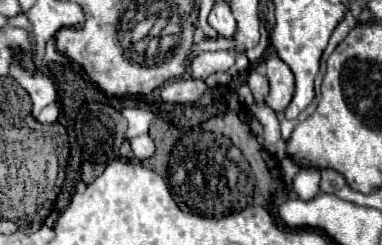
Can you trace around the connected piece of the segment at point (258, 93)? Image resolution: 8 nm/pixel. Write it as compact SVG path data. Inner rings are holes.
M251 70L249 76L247 76L247 84L249 84L255 100L263 102L265 96L267 96L267 92L269 92L269 80L267 80L267 76L261 74L259 70Z

